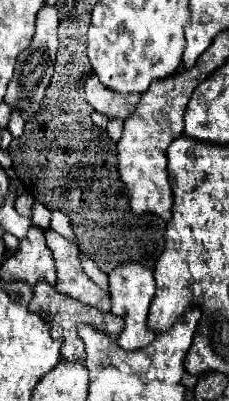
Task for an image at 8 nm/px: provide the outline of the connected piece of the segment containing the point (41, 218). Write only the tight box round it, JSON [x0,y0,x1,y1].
[31,200,51,228]

